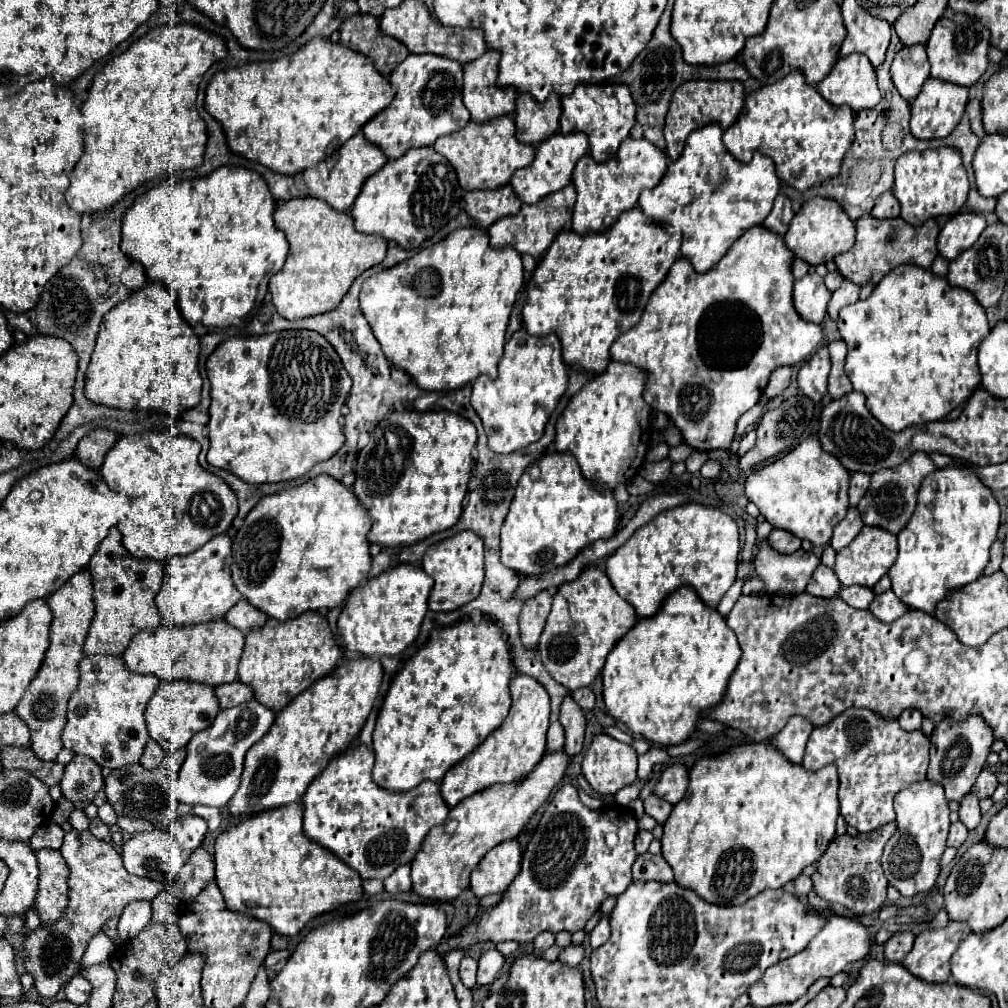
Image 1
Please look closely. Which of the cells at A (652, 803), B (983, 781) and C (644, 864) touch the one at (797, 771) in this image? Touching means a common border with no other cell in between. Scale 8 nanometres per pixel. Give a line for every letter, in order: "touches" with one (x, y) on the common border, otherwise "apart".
A: touches (669, 815)
B: apart
C: touches (668, 864)

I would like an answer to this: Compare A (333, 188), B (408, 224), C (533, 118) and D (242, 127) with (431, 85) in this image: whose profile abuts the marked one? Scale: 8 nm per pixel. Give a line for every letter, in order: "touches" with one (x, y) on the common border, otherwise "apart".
A: touches (375, 145)
B: touches (407, 151)
C: apart
D: touches (385, 107)

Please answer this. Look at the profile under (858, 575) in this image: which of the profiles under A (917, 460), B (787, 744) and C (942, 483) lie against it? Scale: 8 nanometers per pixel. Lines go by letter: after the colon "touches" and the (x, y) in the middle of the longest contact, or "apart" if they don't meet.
A: touches (881, 528)
B: apart
C: touches (897, 554)

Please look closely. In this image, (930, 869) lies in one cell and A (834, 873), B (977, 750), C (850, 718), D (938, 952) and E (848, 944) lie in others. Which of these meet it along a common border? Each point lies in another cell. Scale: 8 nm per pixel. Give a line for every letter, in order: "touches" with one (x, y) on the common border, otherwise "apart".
A: touches (882, 854)
B: touches (940, 787)
C: touches (902, 790)
D: apart
E: apart

